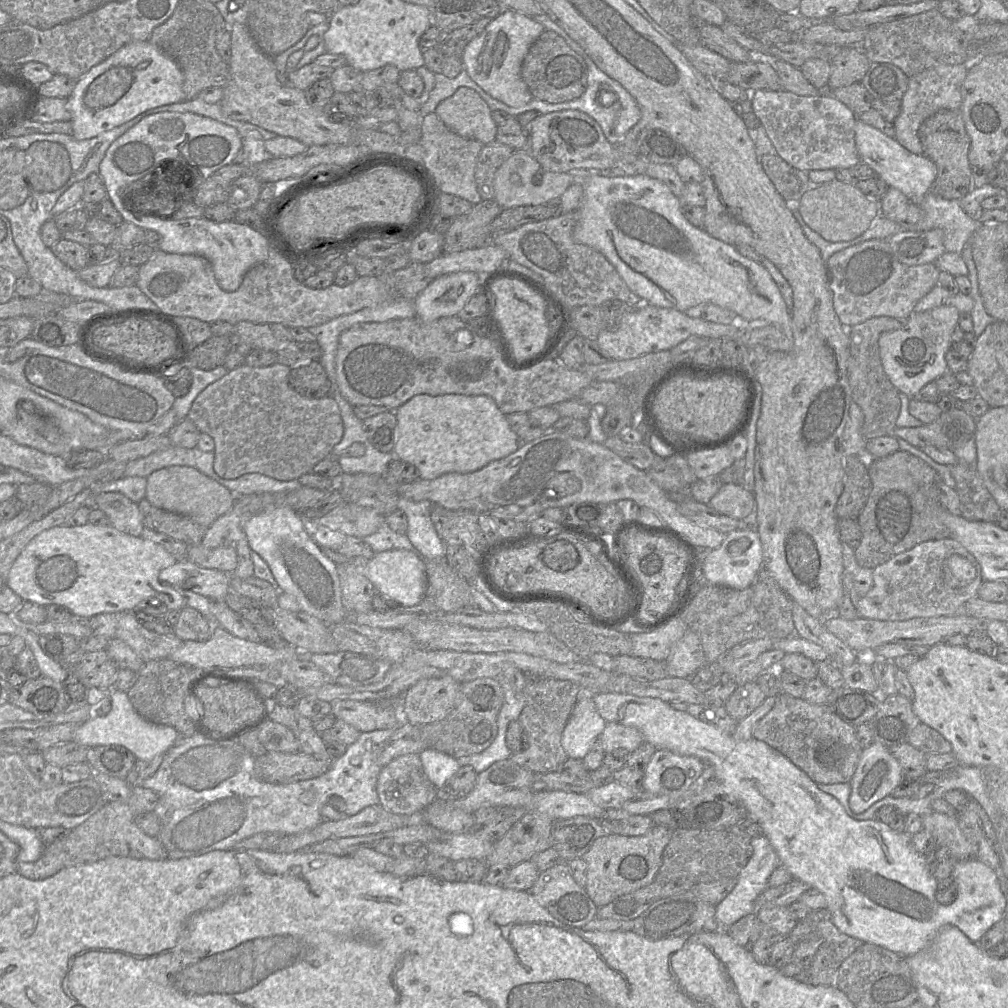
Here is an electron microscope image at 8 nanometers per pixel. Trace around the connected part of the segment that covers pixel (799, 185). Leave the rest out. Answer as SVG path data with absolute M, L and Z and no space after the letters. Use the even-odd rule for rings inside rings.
M776 153L761 156L760 163L778 193L786 201L799 201L812 186L807 172L794 168Z

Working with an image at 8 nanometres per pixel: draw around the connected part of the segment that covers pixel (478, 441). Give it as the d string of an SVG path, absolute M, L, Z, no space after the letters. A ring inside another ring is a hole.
M420 394L412 397L395 410L397 440L393 449L396 458L413 464L423 480L433 480L443 474L470 473L490 462L504 458L519 447L519 436L511 429L507 416L487 395Z

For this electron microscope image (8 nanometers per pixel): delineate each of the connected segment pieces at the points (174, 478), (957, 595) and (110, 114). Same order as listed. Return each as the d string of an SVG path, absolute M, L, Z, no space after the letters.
M169 466L147 477L146 499L153 506L187 516L205 528L209 528L217 518L228 512L236 497L226 487L193 467Z
M958 541L922 542L875 567L873 585L856 608L860 618L882 621L962 616L966 615L965 604L977 597L982 582L979 563Z
M149 41L129 43L77 79L73 92L66 99L67 110L71 114L71 135L76 140L90 139L132 120L149 109L182 102L186 100L182 89L183 81L184 76L177 63L155 45Z

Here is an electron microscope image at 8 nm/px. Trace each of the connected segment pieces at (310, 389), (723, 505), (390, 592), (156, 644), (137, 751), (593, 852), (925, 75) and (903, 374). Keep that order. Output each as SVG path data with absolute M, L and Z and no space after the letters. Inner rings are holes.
M309 360L290 367L288 383L301 396L320 399L331 396L331 382L319 360Z
M722 484L707 503L717 512L738 520L747 520L755 513L755 498L744 485Z
M389 550L379 552L362 568L362 573L373 584L376 591L403 607L419 604L425 597L427 588L426 560L417 552Z
M134 612L121 613L115 638L128 644L144 662L168 658L183 642L174 633L158 634L147 630Z
M111 689L111 710L104 717L89 719L76 729L74 742L93 748L102 745L120 745L130 750L137 759L150 763L157 755L164 755L175 744L177 731L166 725L154 724L142 718L132 706L126 692Z
M653 825L639 836L607 834L596 839L582 857L587 863L585 890L593 903L599 908L651 884L661 867L663 851L671 839L672 831L664 826Z
M940 64L909 78L907 91L900 104L900 113L893 122L895 139L903 147L914 154L923 154L923 146L919 138L919 128L922 122L941 109L961 107L961 87L968 74L968 68L968 64Z
M944 303L930 310L914 312L900 329L880 335L878 342L883 370L899 392L914 397L925 385L948 372L946 353L951 349L951 336L960 314L957 308Z

